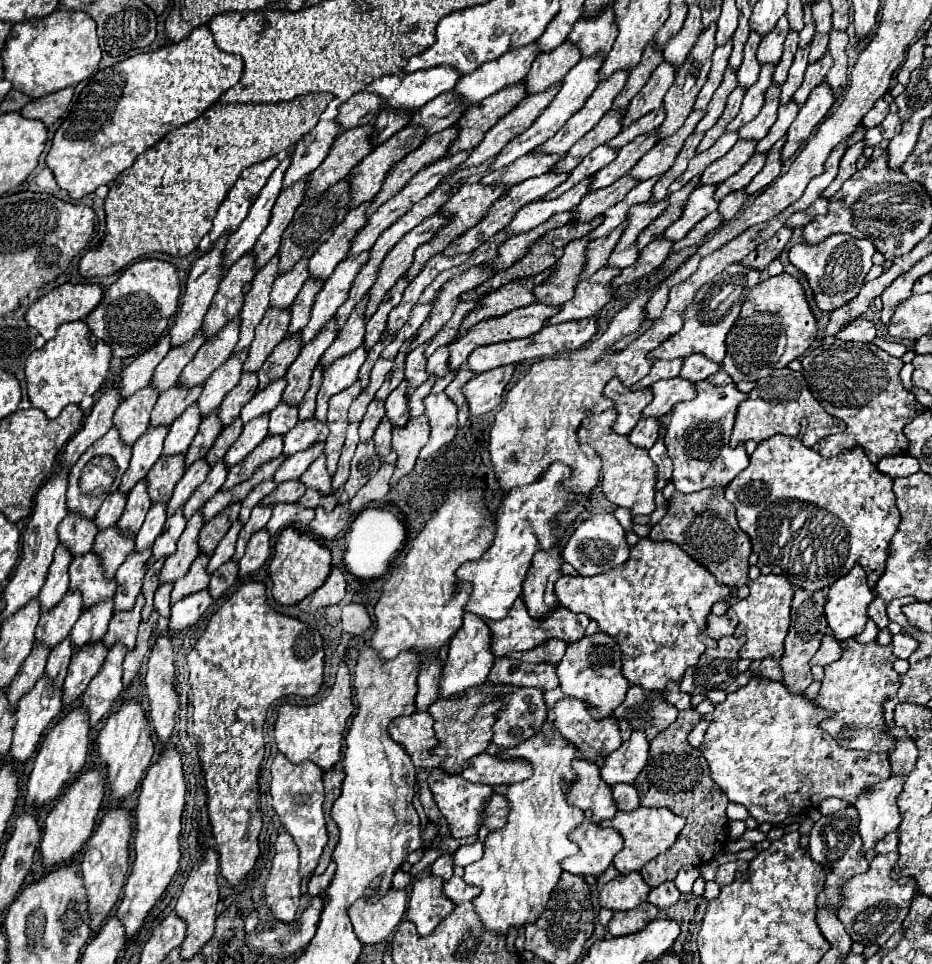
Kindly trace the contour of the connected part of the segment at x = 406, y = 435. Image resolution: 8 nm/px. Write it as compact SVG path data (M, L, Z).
M425 414L409 418L409 422L403 428L393 428L393 448L399 454L399 458L391 484L395 484L399 478L407 476L413 470L419 450L427 444L427 440L429 440L429 420Z

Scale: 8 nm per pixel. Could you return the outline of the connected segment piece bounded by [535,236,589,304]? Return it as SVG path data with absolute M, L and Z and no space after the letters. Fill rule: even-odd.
M587 236L573 240L565 246L565 254L553 266L553 276L535 288L537 302L543 304L565 304L573 298L575 286L583 272L585 254L587 254Z

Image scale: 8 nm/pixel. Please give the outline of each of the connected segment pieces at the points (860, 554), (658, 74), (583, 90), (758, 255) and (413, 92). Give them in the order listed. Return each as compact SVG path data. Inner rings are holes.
M775 434L759 442L751 464L727 486L725 498L735 506L739 526L749 536L753 552L773 574L787 576L791 584L799 584L801 588L809 588L811 582L829 588L853 564L859 564L873 588L885 570L887 548L901 520L891 486L891 478L881 474L859 446L841 456L823 458L819 452L805 448L801 440Z
M661 62L655 72L651 74L649 82L641 88L641 92L631 100L629 108L627 108L627 114L623 118L623 128L627 128L631 122L635 122L637 118L645 116L647 112L655 110L655 108L661 108L663 104L663 98L667 94L667 90L671 88L675 80L675 66L673 64L667 64L667 62Z
M601 52L595 54L595 56L581 58L581 60L567 72L567 76L563 78L563 88L561 88L559 94L553 98L553 102L549 104L549 108L545 108L545 110L541 112L541 116L535 120L535 124L533 124L529 130L525 130L525 132L523 132L521 136L517 136L517 138L513 138L513 140L499 152L499 156L495 158L495 162L493 162L493 166L489 168L489 172L497 170L497 168L503 168L503 166L509 166L509 164L515 162L517 158L529 154L533 148L537 148L539 144L543 144L543 140L549 140L549 138L569 120L569 116L573 116L573 114L577 112L577 108L587 102L587 98L591 96L591 92L597 88L599 80L595 80L595 76L599 76L599 68L601 68L603 60L605 60L605 56L603 56Z
M781 228L779 232L775 232L775 236L771 236L769 240L765 240L763 244L759 244L753 252L749 252L741 264L743 266L749 266L749 268L759 268L759 270L765 270L779 254L781 250L785 248L785 244L789 242L793 230L791 228Z
M429 68L419 72L397 72L377 78L369 84L369 92L379 94L385 106L393 108L421 108L443 92L449 92L459 82L459 72L453 68Z

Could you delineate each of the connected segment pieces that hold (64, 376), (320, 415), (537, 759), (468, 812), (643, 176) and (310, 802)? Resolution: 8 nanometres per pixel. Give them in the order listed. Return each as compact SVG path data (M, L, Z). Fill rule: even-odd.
M83 320L61 324L57 336L43 348L31 352L25 362L27 396L31 406L43 410L47 418L57 418L67 404L79 404L85 396L93 396L99 390L109 372L109 360L111 348L95 338Z
M363 344L359 348L355 348L355 352L349 352L347 356L341 356L339 360L335 360L335 364L331 364L331 368L323 370L323 384L317 396L317 410L315 410L315 418L319 422L327 420L327 402L333 394L345 390L347 386L351 386L357 380L359 368L367 358L367 350L363 348Z
M545 720L543 728L539 728L531 740L509 750L501 750L497 756L505 760L527 760L533 766L533 776L507 788L507 824L501 830L489 832L483 842L483 858L465 866L463 880L481 888L481 894L473 900L473 904L485 928L495 934L507 934L511 924L523 928L523 924L535 922L545 910L549 894L563 872L559 862L579 852L579 846L567 836L583 822L585 814L567 804L567 790L563 786L577 780L571 770L571 762L577 754L575 748L555 732L551 720ZM549 730L553 736L551 740L545 740Z
M435 768L429 774L429 788L433 792L433 800L437 802L437 808L443 814L453 838L467 838L479 830L479 824L481 824L479 818L483 814L483 802L493 794L491 786L473 784L473 782L463 780L461 776L449 776L449 774L441 772L439 768Z
M693 110L689 114L689 118L685 120L685 124L673 134L673 136L667 136L663 142L655 144L637 164L635 168L629 172L631 176L639 178L639 180L647 180L647 178L653 178L653 176L661 176L665 174L671 164L675 162L679 150L683 148L687 136L695 130L697 122L701 120L701 116L705 114L705 110Z
M277 754L271 764L271 798L273 808L283 822L285 830L293 838L295 846L299 848L299 876L309 878L313 870L317 868L319 856L327 844L327 830L325 830L325 818L323 818L323 772L313 762L301 762L291 764L283 754Z

